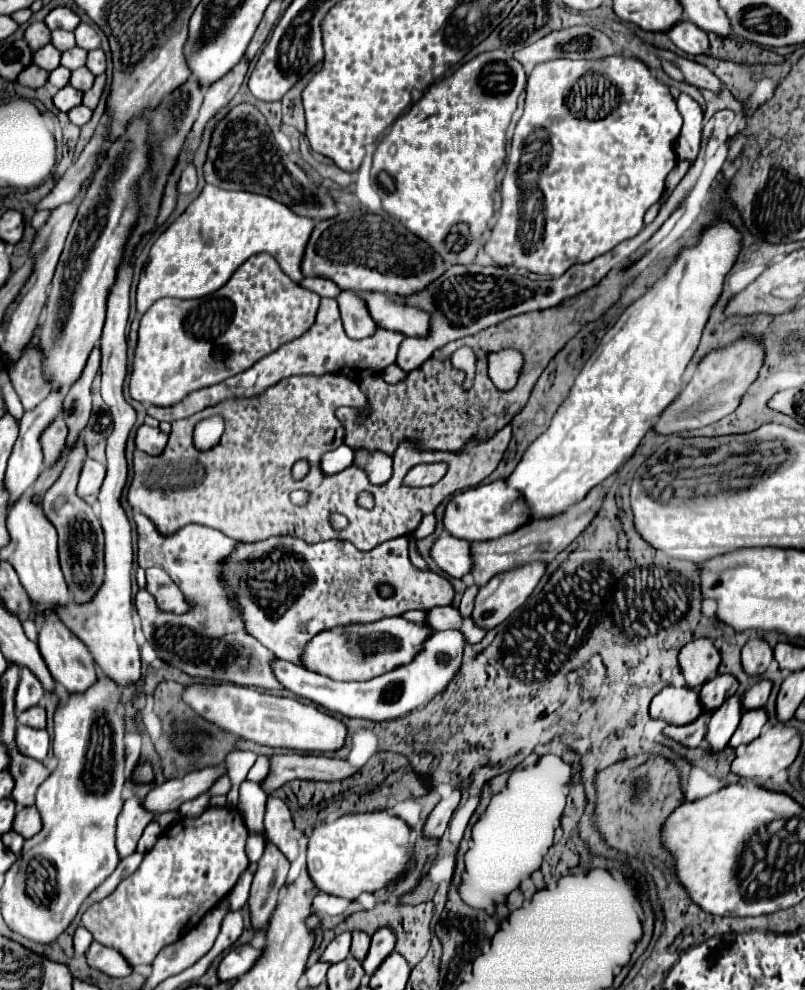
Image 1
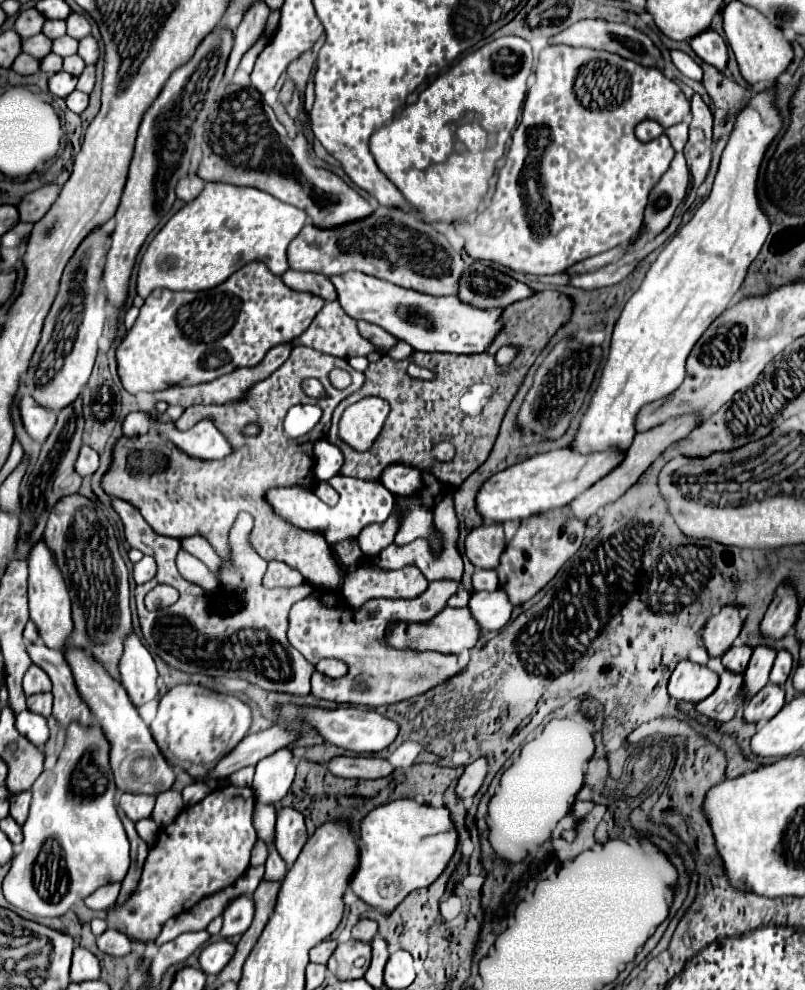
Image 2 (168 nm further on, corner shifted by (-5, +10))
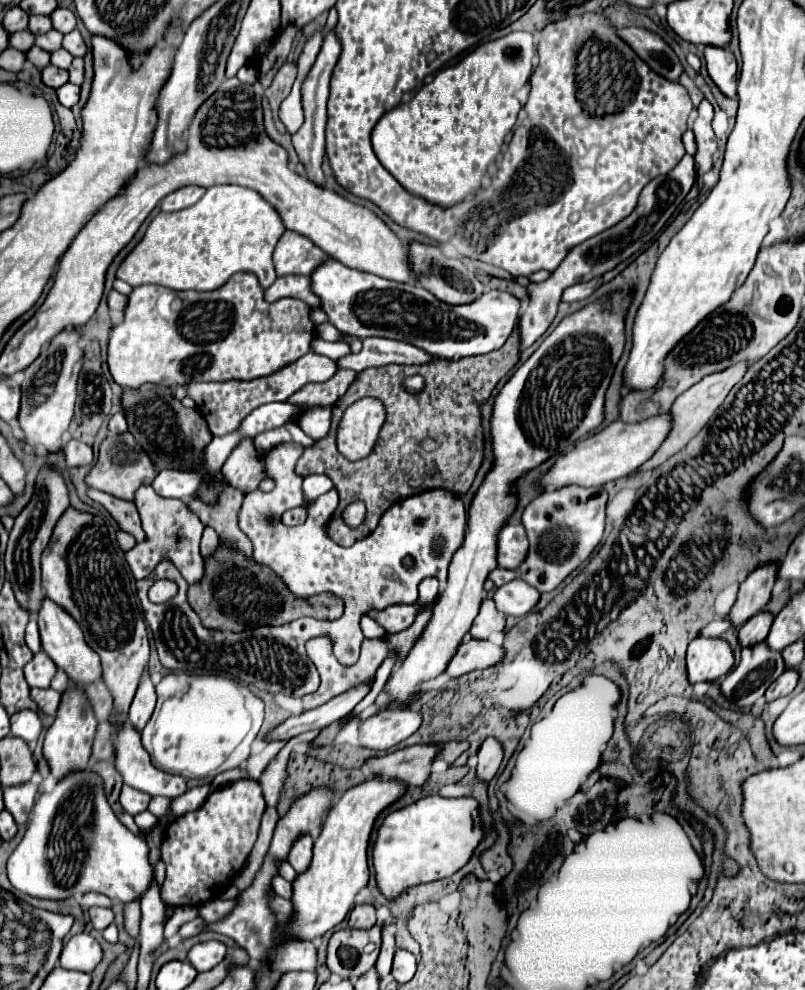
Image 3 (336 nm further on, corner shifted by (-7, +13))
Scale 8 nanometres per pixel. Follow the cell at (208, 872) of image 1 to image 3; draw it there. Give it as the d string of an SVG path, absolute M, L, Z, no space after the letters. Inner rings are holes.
M248 778L248 780L236 780L230 786L216 790L214 794L210 794L210 798L204 802L204 806L178 818L176 822L172 822L166 828L166 834L162 840L162 860L166 862L166 880L160 890L162 902L172 904L172 906L186 906L186 904L198 906L200 902L208 902L208 900L220 896L222 888L228 886L230 878L234 878L240 872L240 868L244 866L244 862L256 842L264 808L266 808L266 802L264 802L260 784L256 780Z

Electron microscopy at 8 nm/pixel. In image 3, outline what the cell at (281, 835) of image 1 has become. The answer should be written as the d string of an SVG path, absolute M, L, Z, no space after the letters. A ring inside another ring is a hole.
M302 836L292 846L290 856L288 856L288 862L294 866L296 872L302 872L302 870L306 870L310 866L310 860L312 860L312 844L314 844L312 836Z

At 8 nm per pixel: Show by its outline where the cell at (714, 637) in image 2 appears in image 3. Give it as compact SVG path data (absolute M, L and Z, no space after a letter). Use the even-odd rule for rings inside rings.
M770 562L770 566L760 566L752 570L750 576L740 584L738 600L730 610L730 622L736 628L742 626L748 618L752 618L756 612L766 608L772 586L776 582L776 572L778 572L778 564Z

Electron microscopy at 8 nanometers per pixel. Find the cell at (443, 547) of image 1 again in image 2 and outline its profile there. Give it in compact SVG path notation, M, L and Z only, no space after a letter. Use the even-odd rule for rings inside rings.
M484 523L474 527L464 539L464 553L474 567L496 569L502 549L506 547L504 529L500 523Z

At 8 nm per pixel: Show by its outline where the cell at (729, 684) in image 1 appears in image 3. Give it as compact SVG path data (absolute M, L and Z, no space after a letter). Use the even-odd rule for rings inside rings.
M762 610L758 614L752 616L752 620L744 622L744 626L740 626L738 630L738 636L740 636L740 646L754 646L762 640L766 640L768 636L768 630L774 622L774 614L768 612L768 610Z

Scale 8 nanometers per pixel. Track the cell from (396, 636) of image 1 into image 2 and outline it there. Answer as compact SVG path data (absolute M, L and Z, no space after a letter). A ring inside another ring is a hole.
M446 607L438 617L432 617L432 621L426 621L426 625L410 625L406 621L394 621L386 631L384 631L384 643L390 649L396 651L436 651L436 653L460 653L462 649L472 649L478 641L478 625L472 619L470 611L464 609L452 609Z

